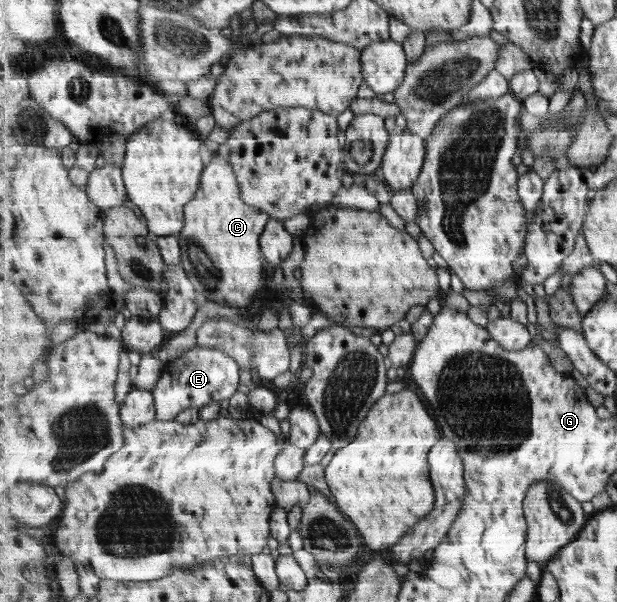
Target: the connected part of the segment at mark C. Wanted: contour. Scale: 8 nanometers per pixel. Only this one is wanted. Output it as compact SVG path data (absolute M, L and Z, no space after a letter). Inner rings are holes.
M220 149L207 160L201 176L201 186L193 202L185 208L187 226L181 238L197 238L197 242L181 242L182 266L199 294L205 294L217 304L231 308L253 304L265 286L265 261L260 238L270 220L269 214L251 208L241 198L241 184L229 162L229 156ZM221 270L221 272L207 272Z

